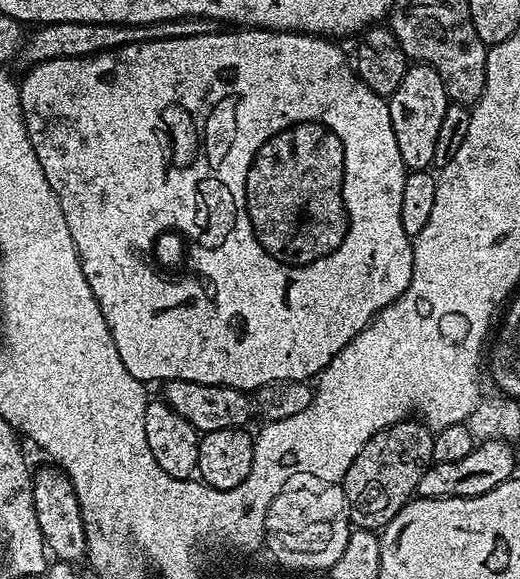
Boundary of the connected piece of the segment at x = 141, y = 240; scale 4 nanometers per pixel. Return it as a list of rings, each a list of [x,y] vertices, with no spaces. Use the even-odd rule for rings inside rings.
[[[222,30],[222,31],[220,31],[220,32],[216,32],[216,33],[215,33],[215,34],[207,34],[207,35],[206,35],[206,36],[192,36],[192,37],[191,37],[191,38],[167,38],[167,39],[166,39],[166,40],[148,40],[148,41],[147,41],[147,42],[143,42],[143,43],[142,43],[142,44],[128,44],[128,45],[127,45],[127,46],[123,46],[123,47],[122,47],[122,48],[117,48],[117,49],[115,49],[115,51],[114,51],[114,52],[96,52],[96,53],[95,53],[95,54],[94,54],[94,56],[56,56],[56,58],[55,58],[55,59],[53,59],[53,60],[45,60],[45,61],[43,61],[43,62],[42,62],[42,63],[41,63],[41,64],[34,64],[34,65],[32,65],[32,67],[30,67],[30,68],[29,68],[29,69],[28,69],[28,71],[29,71],[29,73],[27,73],[27,74],[26,74],[26,76],[25,76],[25,77],[23,77],[23,78],[22,78],[22,77],[20,77],[20,80],[19,80],[19,83],[20,83],[20,86],[21,86],[21,105],[22,105],[22,106],[23,106],[23,118],[24,118],[24,119],[25,119],[25,125],[26,125],[26,126],[27,126],[27,134],[28,134],[28,135],[29,135],[29,137],[30,137],[30,138],[31,138],[31,146],[35,146],[35,154],[36,154],[36,155],[37,155],[37,157],[38,157],[38,158],[39,158],[39,166],[43,166],[43,174],[44,174],[44,175],[45,175],[45,177],[46,177],[46,178],[47,178],[47,182],[51,182],[51,190],[55,190],[55,198],[59,198],[59,206],[63,206],[63,218],[67,218],[67,230],[71,230],[71,242],[75,242],[75,250],[76,250],[76,251],[77,251],[77,253],[78,253],[78,254],[79,254],[79,262],[80,262],[80,263],[81,263],[81,269],[82,269],[82,270],[83,270],[83,278],[87,278],[87,286],[91,286],[91,294],[95,294],[95,298],[96,298],[96,299],[97,299],[97,301],[98,301],[98,302],[99,302],[99,306],[100,306],[100,307],[101,307],[101,309],[102,309],[102,310],[103,310],[103,318],[104,318],[104,319],[105,319],[105,321],[106,321],[106,322],[107,322],[107,326],[108,326],[108,327],[109,327],[109,329],[110,329],[110,330],[111,330],[111,338],[115,338],[115,346],[116,346],[116,347],[117,347],[117,349],[118,349],[118,350],[119,350],[119,358],[123,358],[123,366],[127,366],[127,370],[128,370],[128,371],[129,371],[129,372],[130,372],[130,374],[131,374],[131,375],[132,375],[132,376],[134,376],[134,378],[136,378],[136,379],[137,379],[137,380],[140,380],[140,381],[142,381],[142,382],[150,382],[150,381],[149,381],[149,380],[161,380],[161,381],[160,381],[160,382],[168,382],[168,381],[170,381],[170,380],[186,380],[186,381],[187,381],[187,382],[203,382],[203,383],[204,383],[204,384],[222,384],[222,385],[223,385],[223,386],[231,386],[231,387],[232,387],[232,388],[239,388],[239,389],[242,389],[242,390],[256,390],[256,389],[259,389],[259,388],[262,388],[262,386],[263,386],[263,385],[265,385],[265,384],[274,384],[274,383],[275,383],[275,382],[279,382],[279,381],[280,381],[280,380],[304,380],[304,381],[306,381],[306,382],[309,382],[309,381],[312,381],[312,380],[313,380],[313,379],[314,379],[314,378],[316,378],[316,377],[318,377],[318,376],[320,376],[320,374],[321,374],[321,372],[322,372],[322,371],[323,371],[323,370],[324,370],[324,368],[326,368],[326,367],[327,367],[327,366],[328,366],[328,365],[329,365],[329,363],[330,363],[330,362],[331,362],[331,358],[335,358],[335,354],[339,354],[339,350],[343,350],[343,346],[347,346],[347,342],[351,342],[351,338],[355,338],[355,334],[359,334],[359,333],[360,333],[360,332],[362,332],[362,330],[364,330],[364,329],[365,329],[365,328],[366,328],[366,326],[368,326],[368,324],[369,324],[369,323],[370,323],[370,322],[372,322],[372,321],[373,321],[373,317],[374,317],[374,316],[376,316],[376,315],[377,315],[377,313],[379,313],[379,312],[382,312],[382,311],[383,311],[383,310],[384,310],[384,309],[385,309],[385,307],[387,307],[387,306],[388,306],[388,305],[389,305],[389,304],[390,304],[390,303],[391,303],[391,302],[395,302],[395,301],[396,301],[396,300],[397,300],[397,299],[399,299],[399,298],[400,298],[400,297],[401,297],[401,295],[402,295],[402,294],[403,294],[403,290],[407,290],[407,286],[408,286],[408,285],[409,285],[409,283],[410,283],[410,282],[411,282],[411,270],[412,270],[412,269],[413,269],[413,242],[412,242],[412,239],[411,239],[411,237],[409,237],[409,236],[408,236],[408,234],[406,234],[406,233],[405,233],[405,231],[404,231],[404,230],[403,230],[403,218],[399,218],[399,205],[400,205],[400,204],[402,204],[402,203],[403,203],[403,182],[404,182],[404,181],[405,181],[405,177],[406,177],[406,175],[407,175],[407,169],[406,169],[406,166],[405,166],[405,163],[404,163],[404,162],[403,162],[403,158],[402,158],[402,157],[401,157],[401,155],[399,155],[399,146],[398,146],[398,144],[397,144],[397,143],[395,143],[395,130],[394,130],[394,129],[393,129],[393,127],[392,127],[392,126],[391,126],[391,114],[390,114],[390,113],[389,113],[389,105],[388,105],[388,103],[387,103],[387,100],[386,100],[386,97],[384,97],[384,96],[380,96],[380,95],[379,95],[379,94],[375,94],[375,93],[374,93],[374,92],[373,92],[373,91],[372,91],[372,90],[370,90],[370,88],[368,88],[368,86],[367,86],[367,85],[365,85],[365,84],[364,84],[364,82],[363,82],[363,81],[361,81],[361,79],[360,79],[360,78],[358,78],[358,76],[357,76],[357,73],[356,73],[356,71],[355,71],[355,68],[354,68],[354,65],[353,65],[353,64],[352,64],[352,63],[351,63],[351,60],[350,60],[350,57],[349,57],[349,60],[348,60],[348,58],[347,58],[347,57],[345,57],[345,56],[344,56],[344,54],[343,54],[343,53],[341,53],[341,48],[340,48],[340,46],[339,46],[339,45],[337,45],[337,44],[340,44],[340,43],[337,43],[337,42],[334,42],[334,41],[333,41],[333,40],[332,40],[332,39],[329,39],[329,38],[326,38],[326,37],[324,37],[324,36],[314,36],[314,35],[312,35],[312,34],[310,34],[310,33],[308,33],[308,32],[274,32],[274,31],[272,31],[272,30],[229,30],[229,31],[233,31],[233,32],[228,32],[228,30]],[[172,231],[174,231],[174,232],[180,232],[180,233],[181,233],[181,235],[182,235],[182,236],[184,236],[184,237],[185,237],[185,243],[186,243],[186,245],[187,245],[187,269],[188,269],[188,268],[189,268],[189,272],[185,272],[185,271],[182,271],[182,272],[181,272],[181,273],[180,273],[180,274],[174,274],[174,273],[173,273],[173,272],[172,272],[172,271],[169,271],[169,270],[162,270],[162,269],[160,269],[160,268],[158,268],[158,266],[157,266],[157,263],[156,263],[156,262],[154,262],[154,260],[153,260],[153,243],[154,243],[154,242],[155,242],[155,238],[156,238],[156,237],[157,237],[157,236],[158,236],[158,235],[159,235],[159,234],[163,234],[163,233],[164,233],[164,232],[172,232]]]

